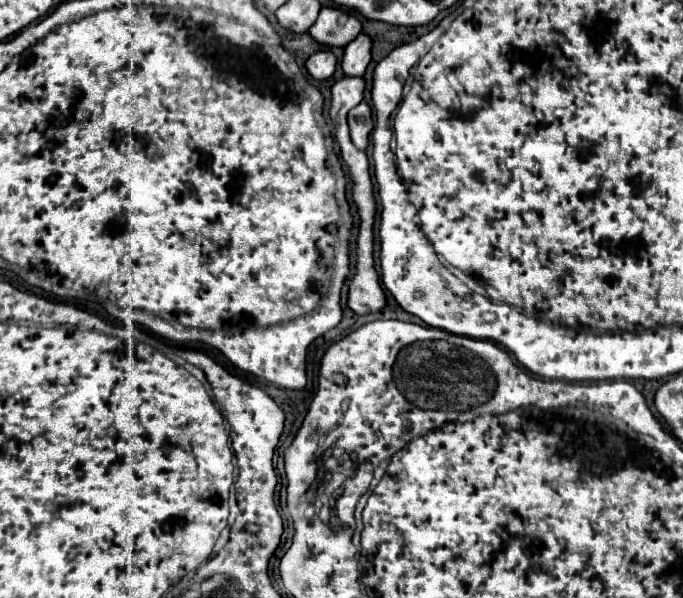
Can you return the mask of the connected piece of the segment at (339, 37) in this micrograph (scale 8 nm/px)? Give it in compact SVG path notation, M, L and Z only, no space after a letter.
M323 7L309 33L327 47L345 47L361 33L361 21L345 9Z

